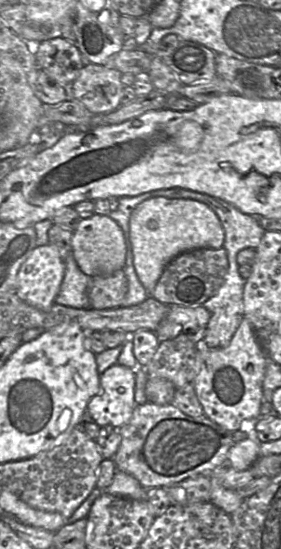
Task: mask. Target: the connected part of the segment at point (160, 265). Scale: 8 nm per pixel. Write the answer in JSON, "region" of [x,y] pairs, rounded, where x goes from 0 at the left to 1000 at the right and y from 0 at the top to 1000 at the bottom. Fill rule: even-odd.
{"region":[[[548,359],[502,368],[463,393],[459,423],[477,488],[527,534],[548,526],[587,485],[637,463],[797,446],[797,419],[765,386],[680,362]]]}

